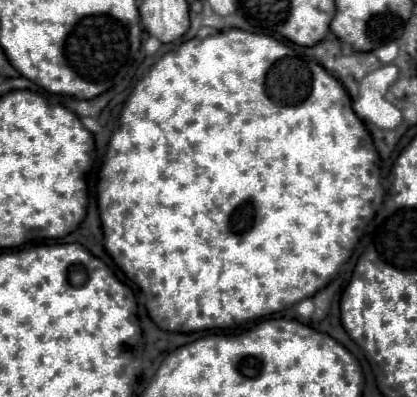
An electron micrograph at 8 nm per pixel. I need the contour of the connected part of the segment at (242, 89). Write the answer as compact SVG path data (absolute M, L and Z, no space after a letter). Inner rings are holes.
M238 28L232 30L224 30L212 36L206 36L206 62L202 62L202 38L196 36L192 40L182 42L176 50L164 54L152 68L150 72L136 84L136 88L132 90L130 98L126 100L122 114L120 114L120 128L112 134L110 142L108 142L108 150L106 150L106 160L104 160L104 168L102 168L102 178L98 184L98 210L100 210L100 220L102 220L102 230L104 230L104 246L108 250L108 254L114 258L114 262L118 264L118 268L132 280L136 282L142 292L146 294L146 310L150 314L150 318L166 332L182 332L182 334L190 334L193 332L200 332L200 330L212 330L212 328L228 328L228 326L236 326L236 324L246 324L246 322L256 321L265 318L274 312L280 312L282 306L292 306L296 302L300 302L302 298L310 298L314 296L320 288L324 288L336 274L338 266L342 262L346 262L352 254L352 248L355 247L361 237L358 226L369 226L370 221L374 217L375 198L381 198L383 201L383 189L379 179L379 153L374 147L371 135L366 132L366 128L362 126L360 118L352 112L351 103L353 99L349 94L346 94L344 86L340 84L340 80L336 80L332 74L328 74L320 64L306 60L302 56L296 54L294 48L286 46L286 44L276 40L271 36L265 34L257 34L251 32L244 32ZM176 156L182 156L182 164L178 164Z

